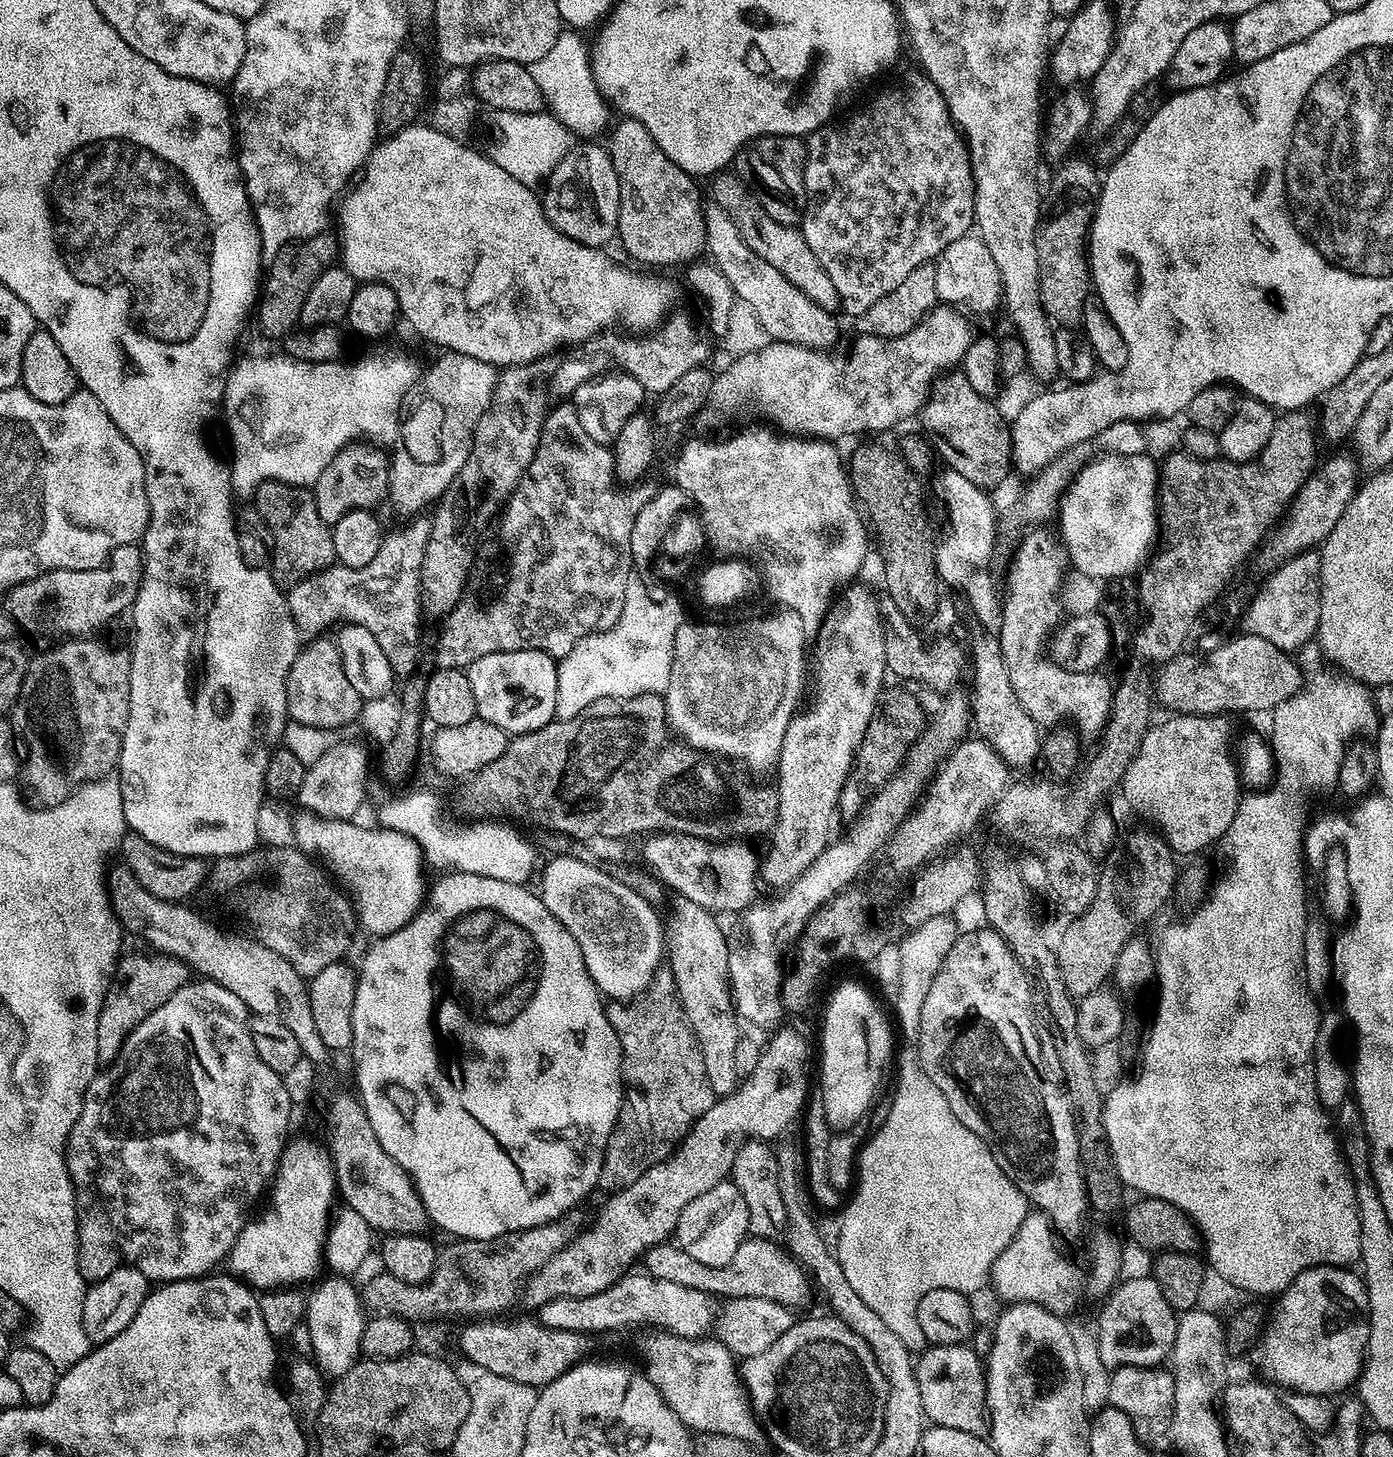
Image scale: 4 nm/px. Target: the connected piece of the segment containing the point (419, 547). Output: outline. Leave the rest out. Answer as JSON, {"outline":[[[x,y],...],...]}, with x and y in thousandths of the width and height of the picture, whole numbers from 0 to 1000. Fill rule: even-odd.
{"outline":[[[307,353],[299,354],[302,355],[289,360],[285,365],[279,364],[276,367],[271,380],[268,380],[268,386],[259,390],[236,388],[209,402],[205,408],[212,430],[219,434],[230,435],[238,428],[259,428],[268,434],[284,463],[287,465],[296,464],[302,453],[302,380],[306,377],[310,362]]]}

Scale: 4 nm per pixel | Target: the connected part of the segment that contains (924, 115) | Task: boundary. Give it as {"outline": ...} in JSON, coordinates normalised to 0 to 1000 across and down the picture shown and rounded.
{"outline":[[[658,48],[655,52],[650,53],[644,60],[627,67],[618,77],[613,78],[609,82],[606,82],[604,85],[600,84],[595,84],[587,91],[581,91],[579,94],[580,108],[577,121],[580,141],[577,144],[576,161],[581,167],[581,172],[584,172],[587,180],[590,180],[590,183],[596,188],[599,196],[601,197],[604,212],[607,215],[609,213],[612,217],[622,218],[625,215],[627,207],[630,207],[630,205],[636,205],[636,202],[639,202],[642,196],[645,196],[653,189],[653,185],[677,176],[679,169],[682,169],[682,166],[698,159],[701,150],[701,126],[698,119],[698,106],[695,104],[695,97],[692,95],[691,91],[683,82],[679,67],[676,65],[672,57],[660,48]]]}

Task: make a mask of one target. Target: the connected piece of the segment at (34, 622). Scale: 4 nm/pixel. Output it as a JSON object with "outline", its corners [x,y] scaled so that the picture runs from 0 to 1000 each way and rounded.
{"outline":[[[98,373],[85,375],[78,381],[78,384],[71,390],[53,391],[52,390],[39,390],[37,393],[32,393],[15,401],[10,401],[2,407],[2,419],[9,424],[9,429],[23,434],[25,431],[32,431],[34,434],[44,434],[46,438],[57,438],[61,435],[66,435],[68,431],[74,430],[77,426],[83,424],[85,420],[91,421],[101,404],[101,397],[103,393],[103,380]]]}

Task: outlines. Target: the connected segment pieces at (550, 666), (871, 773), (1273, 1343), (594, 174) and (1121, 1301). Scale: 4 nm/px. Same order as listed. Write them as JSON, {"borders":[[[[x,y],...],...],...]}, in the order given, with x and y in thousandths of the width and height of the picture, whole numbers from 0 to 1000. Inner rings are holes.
{"borders":[[[[386,445],[352,447],[343,452],[335,459],[337,471],[340,473],[342,492],[355,496],[355,498],[368,505],[374,505],[392,498],[399,485],[400,458],[400,454],[395,449]]],[[[643,475],[640,479],[636,478],[632,480],[622,500],[611,530],[603,544],[602,556],[604,559],[605,558],[608,561],[616,560],[622,551],[624,544],[634,540],[644,532],[655,511],[664,500],[663,491],[665,492],[665,489],[663,482],[659,478],[658,479],[652,475]]],[[[950,868],[945,870],[938,870],[926,880],[926,883],[918,887],[919,893],[916,895],[916,898],[913,900],[913,907],[910,907],[906,916],[904,918],[903,922],[901,923],[902,928],[899,931],[899,933],[902,935],[902,939],[905,942],[904,944],[908,948],[912,949],[914,951],[920,951],[923,954],[929,955],[938,955],[939,957],[946,957],[947,958],[955,959],[956,955],[962,955],[964,953],[968,953],[974,949],[976,942],[981,935],[981,926],[982,925],[982,884],[976,875],[973,876],[970,873],[970,870],[955,870],[954,868]]],[[[416,97],[414,98],[401,111],[401,114],[393,121],[393,130],[389,132],[391,146],[393,148],[397,155],[409,163],[412,163],[416,167],[423,167],[424,170],[436,168],[436,165],[443,161],[444,147],[445,146],[445,126],[444,119],[439,113],[439,109],[436,107],[436,102],[433,98]]],[[[828,875],[813,876],[806,879],[798,885],[798,890],[790,900],[790,909],[785,911],[786,930],[790,930],[795,940],[805,938],[828,939],[835,937],[841,929],[846,901],[837,894],[834,883]]]]}

